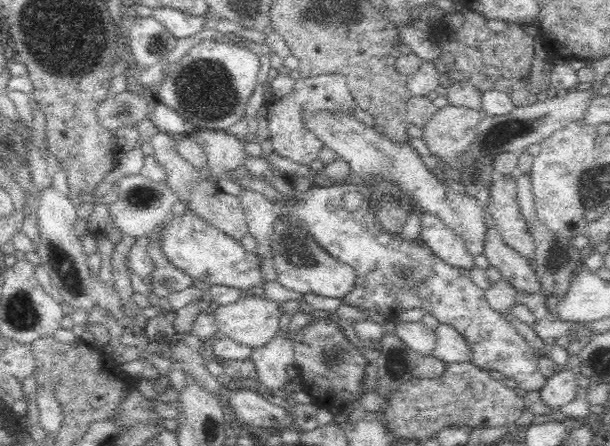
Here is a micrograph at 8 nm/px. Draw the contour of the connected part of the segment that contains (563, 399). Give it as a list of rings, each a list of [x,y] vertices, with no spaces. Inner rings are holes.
[[[574,370],[554,373],[548,377],[539,390],[542,402],[557,410],[568,404],[577,395],[579,385],[576,377]]]

